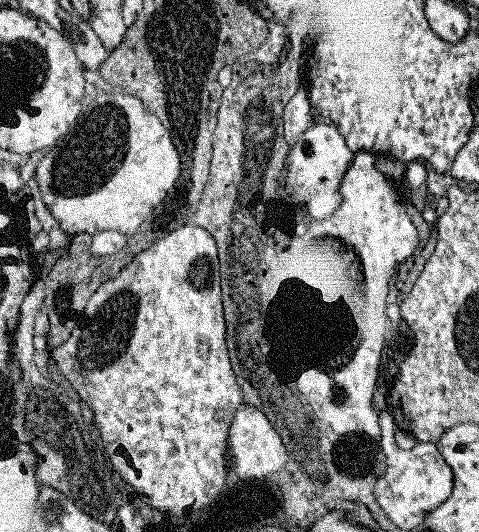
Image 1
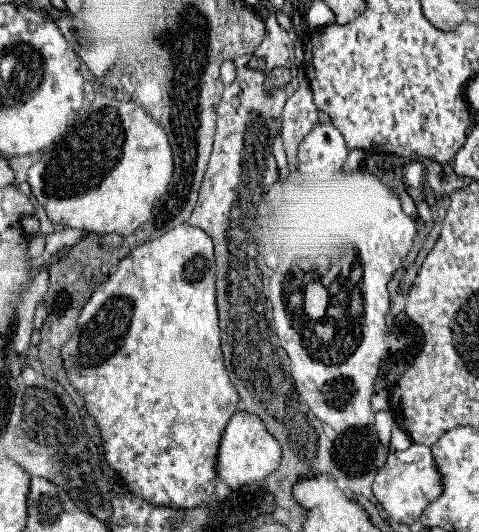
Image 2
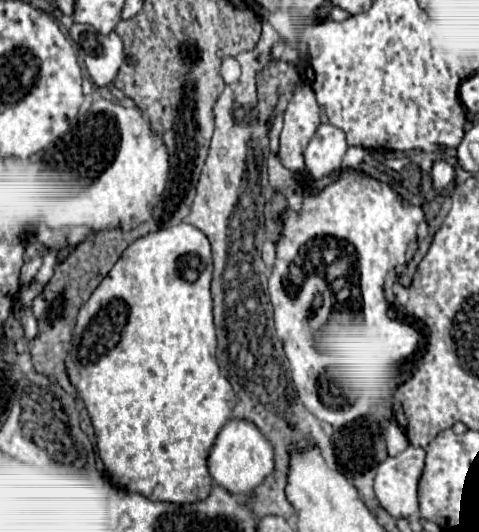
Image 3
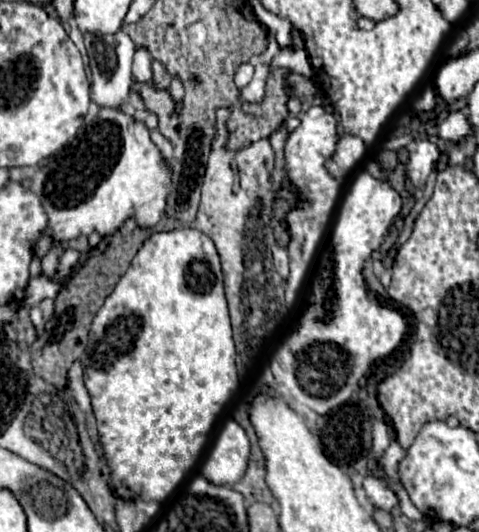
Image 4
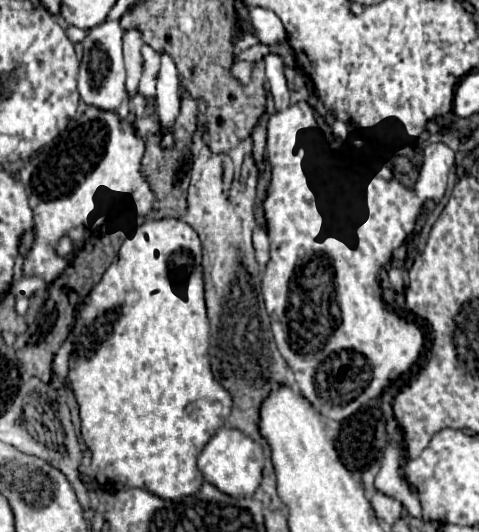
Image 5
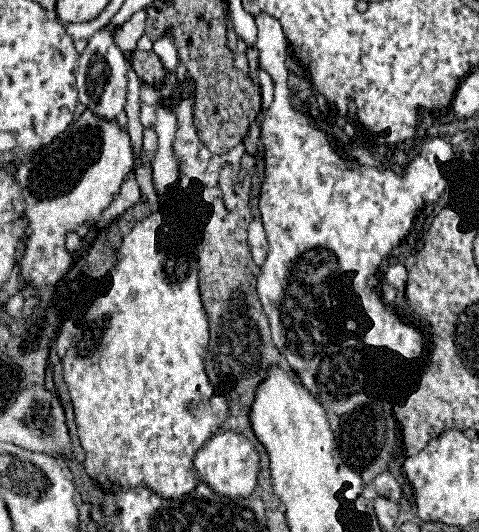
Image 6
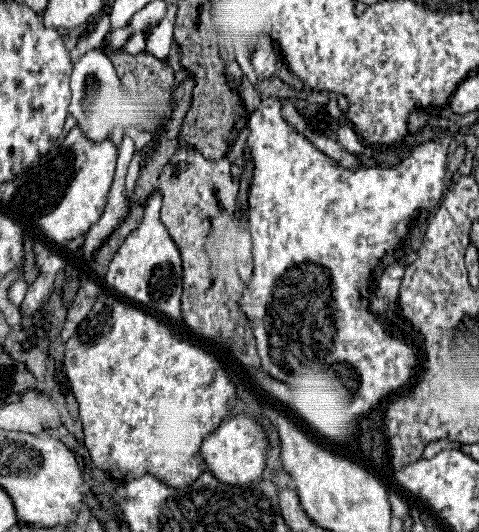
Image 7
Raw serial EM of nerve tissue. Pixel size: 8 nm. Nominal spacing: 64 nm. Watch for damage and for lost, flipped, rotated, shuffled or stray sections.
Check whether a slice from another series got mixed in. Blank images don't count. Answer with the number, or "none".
none

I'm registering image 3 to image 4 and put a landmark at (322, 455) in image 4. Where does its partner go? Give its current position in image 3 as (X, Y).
(335, 464)

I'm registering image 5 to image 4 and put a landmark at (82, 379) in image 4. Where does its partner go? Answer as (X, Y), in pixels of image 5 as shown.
(70, 371)

